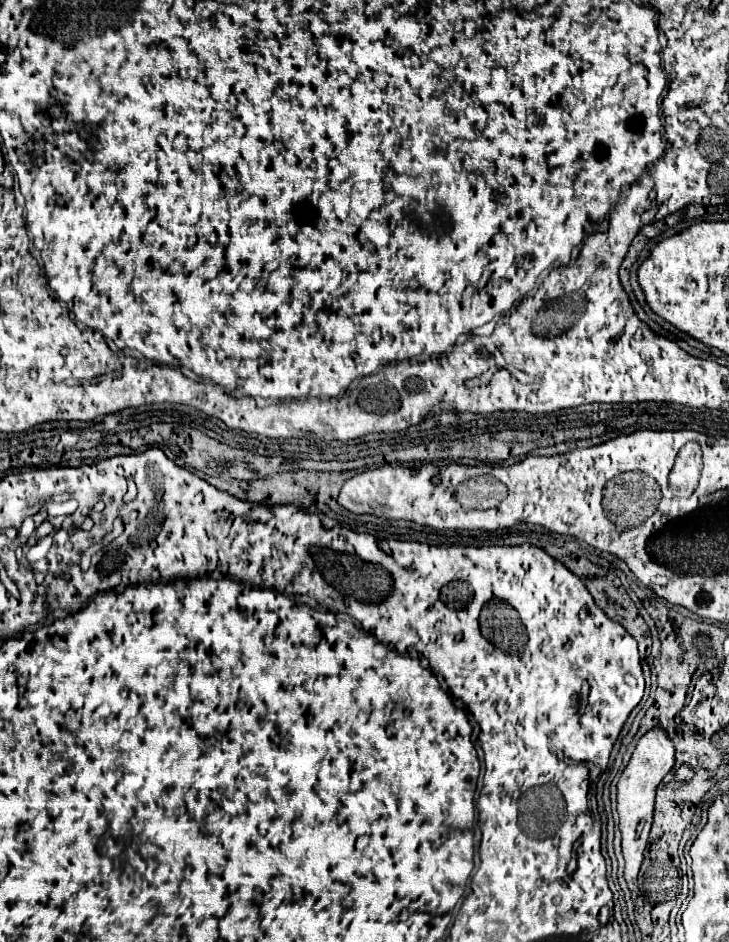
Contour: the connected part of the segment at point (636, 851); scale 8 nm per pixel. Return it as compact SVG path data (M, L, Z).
M652 727L646 735L640 737L630 763L622 771L618 779L618 815L620 815L620 831L622 831L622 853L626 861L626 883L635 901L640 897L638 888L638 874L642 865L642 853L648 843L648 833L652 825L652 811L654 811L654 795L658 783L670 773L670 767L676 763L676 749L662 727Z

